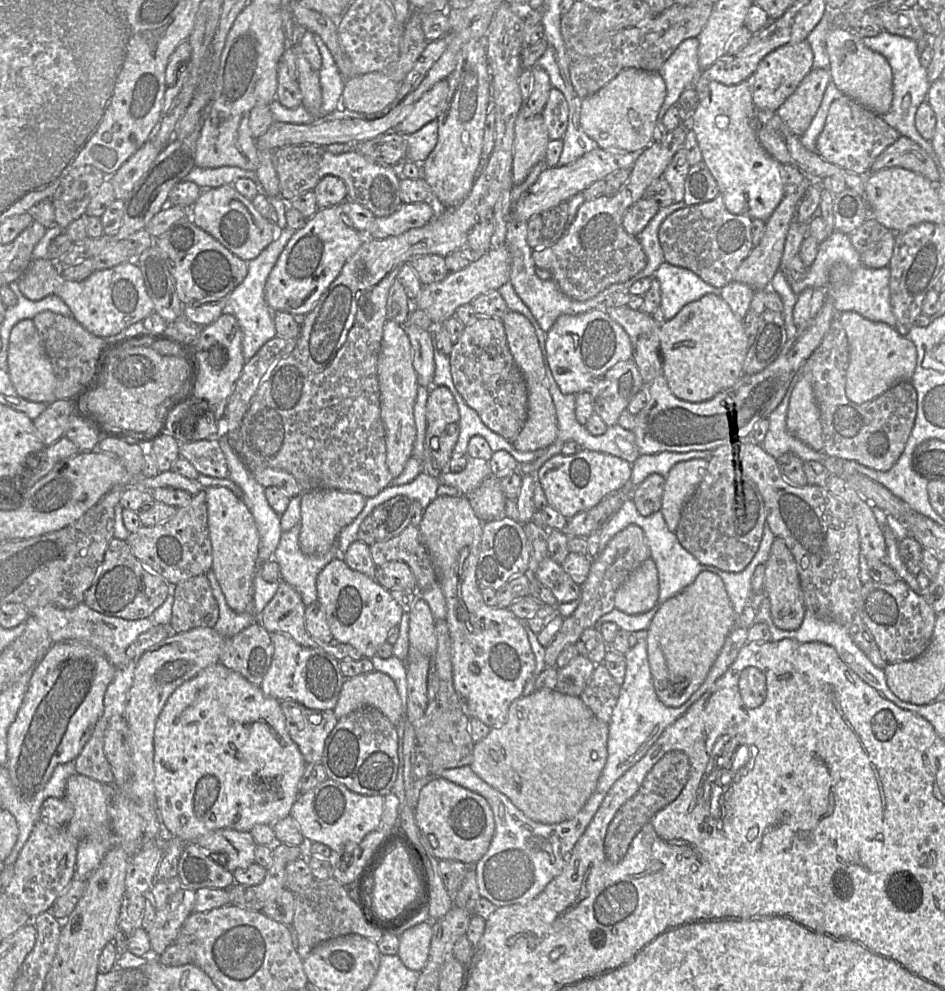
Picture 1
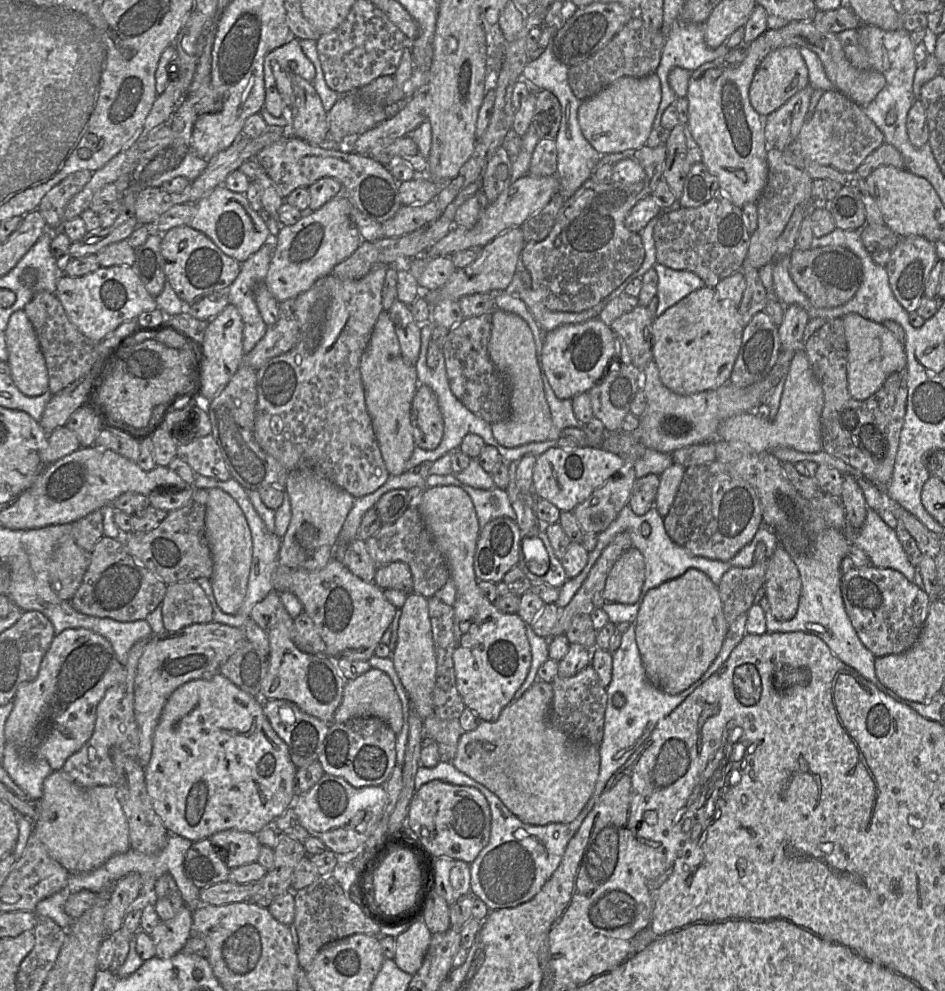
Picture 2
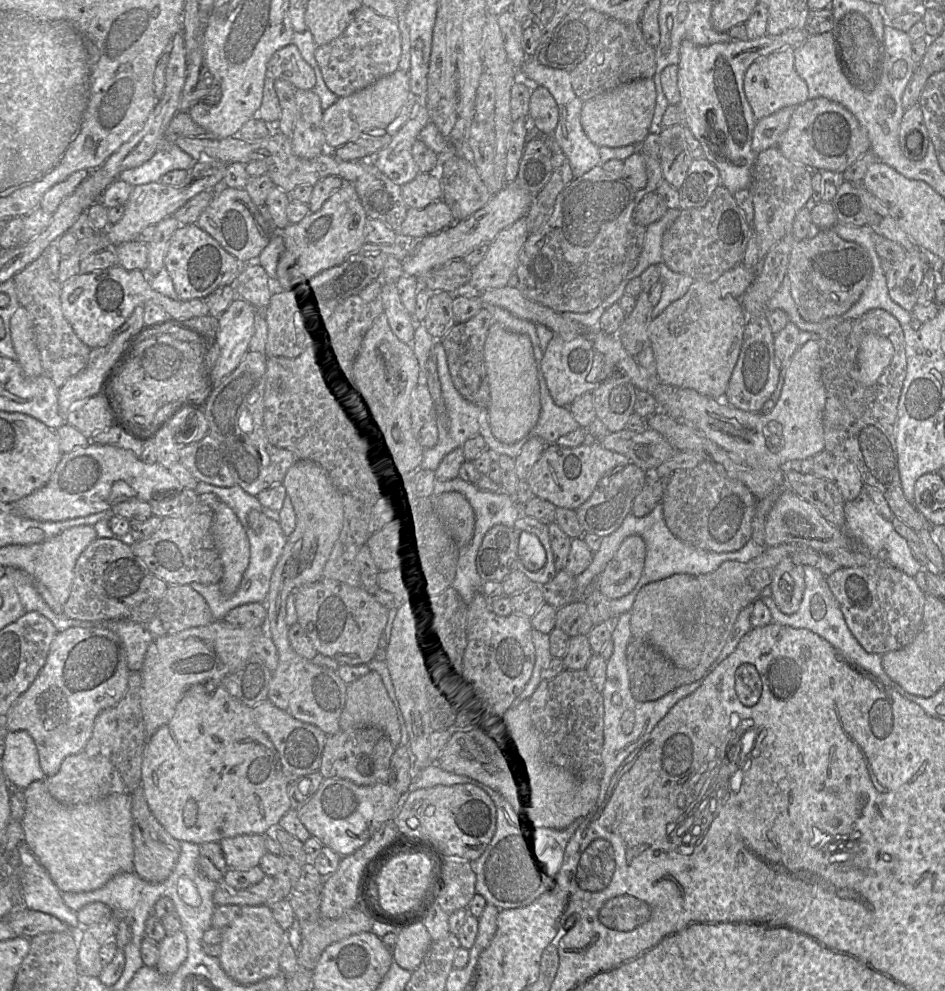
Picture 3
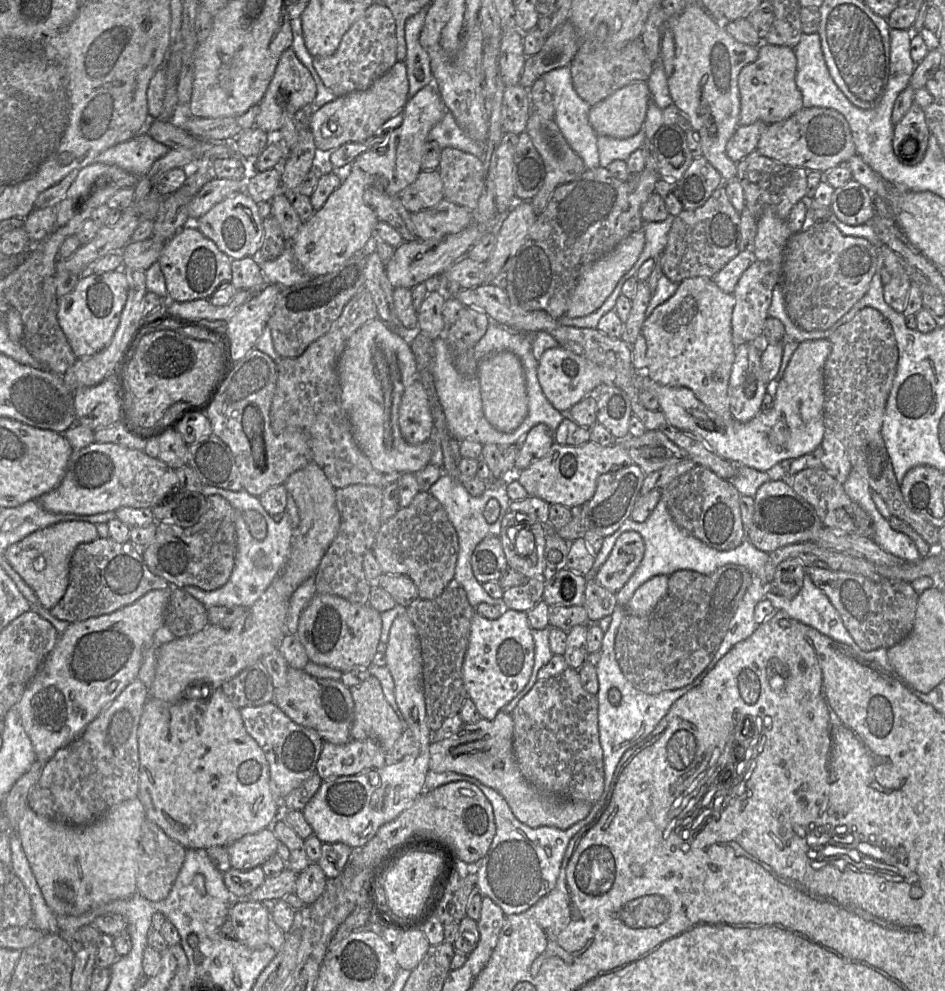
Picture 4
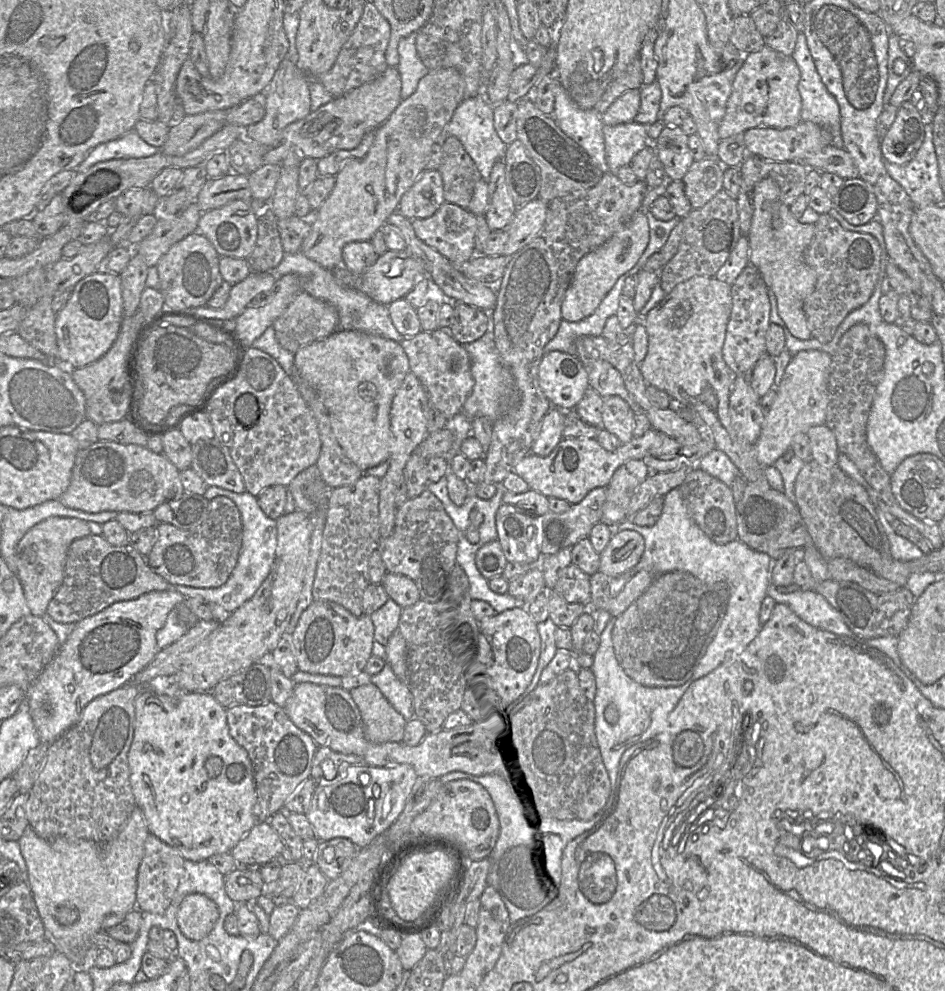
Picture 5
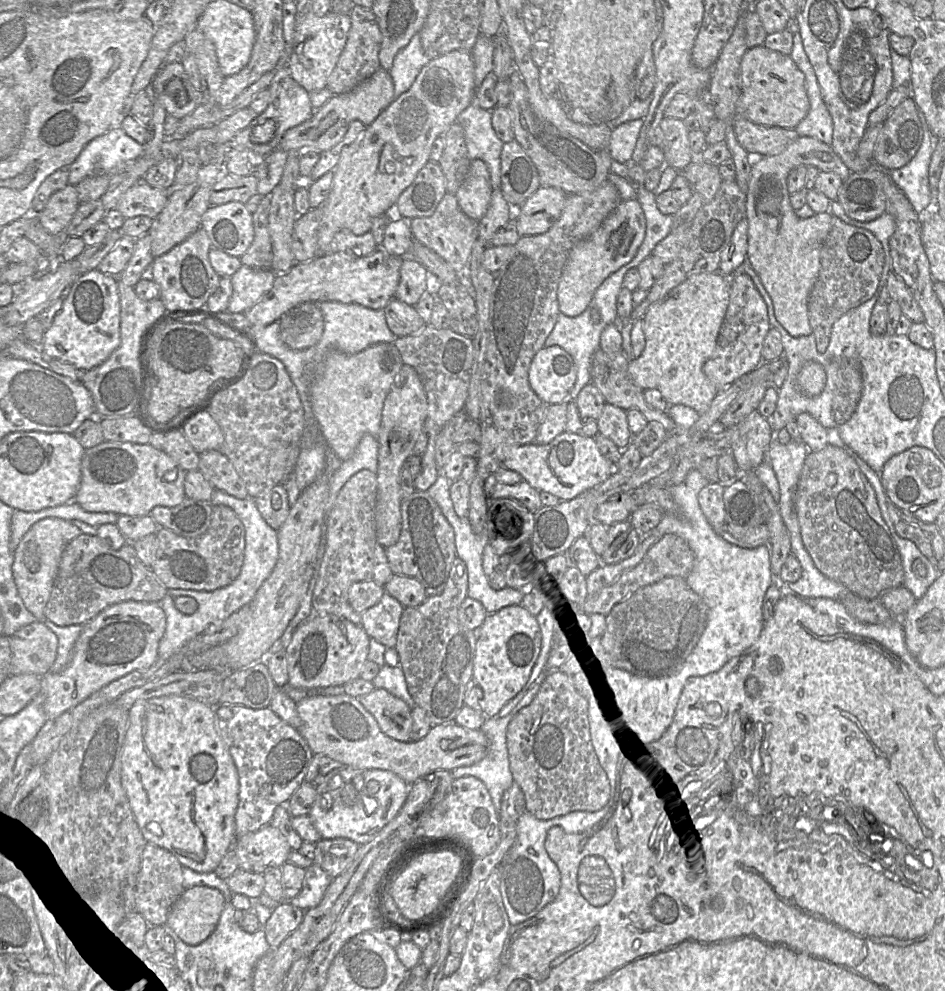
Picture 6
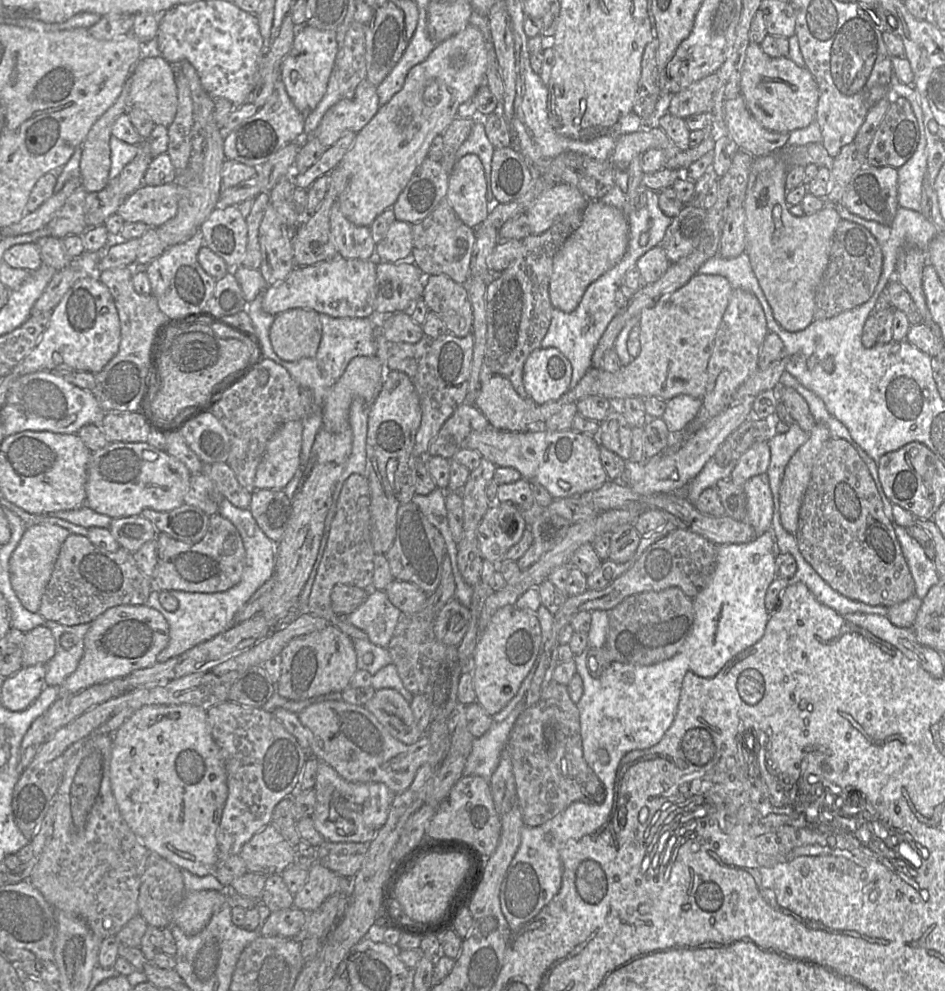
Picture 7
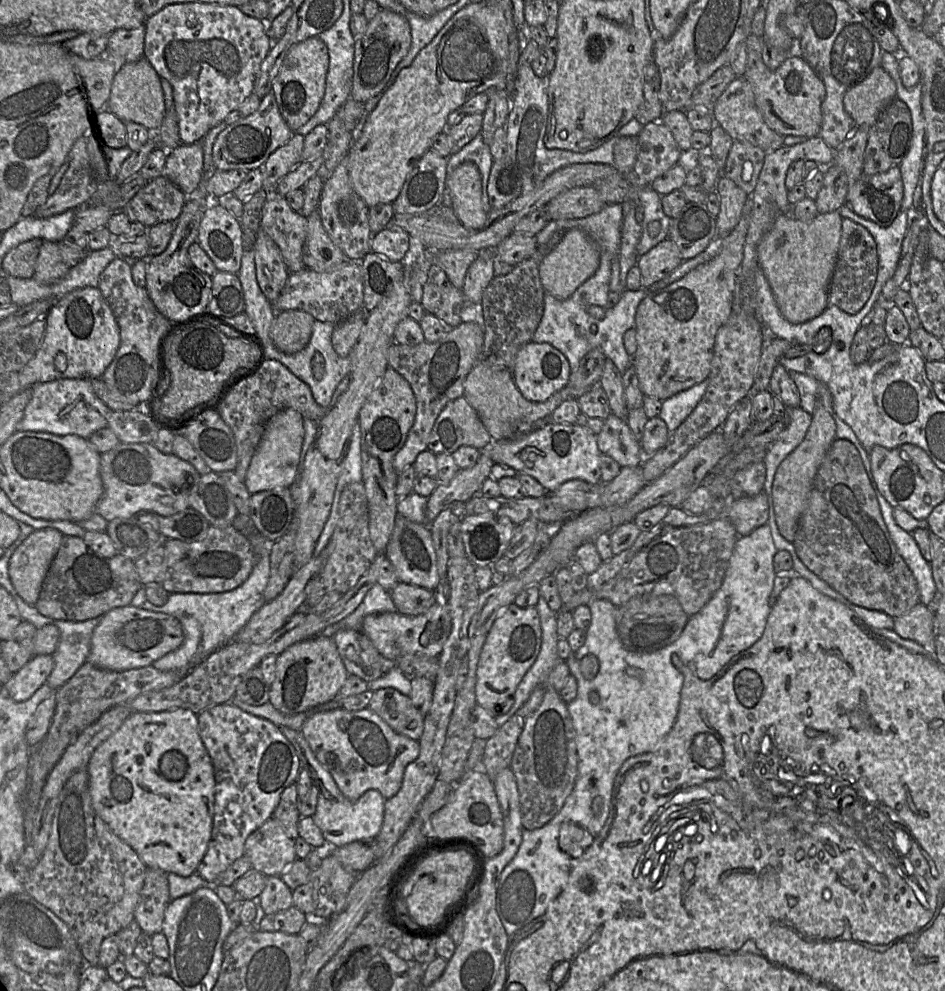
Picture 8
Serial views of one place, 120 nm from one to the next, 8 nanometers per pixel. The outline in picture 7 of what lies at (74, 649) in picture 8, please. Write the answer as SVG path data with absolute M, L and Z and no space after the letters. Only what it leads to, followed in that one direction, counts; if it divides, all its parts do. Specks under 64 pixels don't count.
M46 620L44 625L42 626L46 626L51 630L55 638L56 645L55 655L46 663L46 685L60 686L64 682L64 680L76 670L83 656L84 637L88 629L90 628L90 623L66 626L54 621Z

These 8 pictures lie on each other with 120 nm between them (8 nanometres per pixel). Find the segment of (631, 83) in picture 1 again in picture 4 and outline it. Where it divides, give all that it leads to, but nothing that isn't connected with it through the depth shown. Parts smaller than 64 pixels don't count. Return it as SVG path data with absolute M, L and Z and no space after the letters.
M647 82L629 84L591 106L589 123L597 135L629 138L643 128L649 101Z

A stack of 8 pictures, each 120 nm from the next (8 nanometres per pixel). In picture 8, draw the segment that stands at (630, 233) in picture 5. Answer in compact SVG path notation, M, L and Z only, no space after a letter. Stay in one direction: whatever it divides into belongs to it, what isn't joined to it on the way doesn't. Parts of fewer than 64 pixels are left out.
M582 230L566 231L559 243L549 251L539 265L539 276L545 293L559 300L568 299L600 264L600 252L593 240Z

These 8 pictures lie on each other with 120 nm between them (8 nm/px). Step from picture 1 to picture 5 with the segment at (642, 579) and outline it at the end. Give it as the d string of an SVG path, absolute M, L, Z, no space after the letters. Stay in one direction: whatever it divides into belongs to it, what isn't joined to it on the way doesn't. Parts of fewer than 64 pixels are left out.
M622 530L613 535L600 554L599 572L619 576L631 571L644 552L644 538L636 531Z

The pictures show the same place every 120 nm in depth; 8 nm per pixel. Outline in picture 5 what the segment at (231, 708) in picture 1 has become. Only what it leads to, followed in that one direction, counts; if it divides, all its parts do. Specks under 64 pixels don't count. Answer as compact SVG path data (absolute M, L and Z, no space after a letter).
M150 689L139 693L134 706L134 736L127 761L136 806L143 811L149 833L193 862L230 853L257 824L253 814L257 795L251 760L229 733L226 708L216 701L213 693L166 695Z

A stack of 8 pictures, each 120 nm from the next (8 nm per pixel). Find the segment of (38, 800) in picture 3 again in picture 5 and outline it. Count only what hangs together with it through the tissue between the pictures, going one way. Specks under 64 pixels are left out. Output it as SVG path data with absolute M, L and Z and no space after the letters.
M135 806L122 831L118 834L116 838L114 838L112 841L104 845L98 845L88 840L69 839L64 837L60 837L52 841L46 841L40 838L30 826L28 826L24 830L21 838L18 840L21 854L24 857L27 865L27 873L28 873L27 884L29 885L39 916L45 927L46 938L53 940L57 952L61 952L65 954L65 956L71 961L71 963L75 968L87 969L87 967L90 965L90 963L87 961L87 958L89 957L90 953L92 954L92 964L93 964L93 957L94 955L96 955L96 948L97 948L95 947L95 945L93 945L93 938L97 932L102 930L102 925L107 917L109 917L110 915L126 915L132 909L137 909L136 907L137 875L138 875L138 869L140 863L144 856L144 842L148 834L149 834L149 830L146 824L143 811L139 807Z

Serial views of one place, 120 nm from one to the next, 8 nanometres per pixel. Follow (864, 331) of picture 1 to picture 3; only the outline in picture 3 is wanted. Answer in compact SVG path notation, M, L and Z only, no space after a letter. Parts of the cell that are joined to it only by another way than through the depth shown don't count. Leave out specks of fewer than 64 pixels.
M866 334L857 354L858 381L870 386L876 382L891 361L894 348L885 336Z

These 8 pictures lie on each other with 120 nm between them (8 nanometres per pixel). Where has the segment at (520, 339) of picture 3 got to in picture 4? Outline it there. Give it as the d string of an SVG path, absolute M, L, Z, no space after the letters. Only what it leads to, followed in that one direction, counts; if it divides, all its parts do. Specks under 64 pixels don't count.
M511 352L482 356L477 365L477 377L480 382L482 409L486 420L500 432L514 432L528 414L525 376L520 359Z

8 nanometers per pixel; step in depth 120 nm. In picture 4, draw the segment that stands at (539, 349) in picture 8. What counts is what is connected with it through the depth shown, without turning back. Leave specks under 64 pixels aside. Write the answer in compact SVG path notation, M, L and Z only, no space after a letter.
M560 346L547 349L537 366L537 377L542 391L552 406L562 413L567 413L572 406L589 394L594 394L600 385L613 385L616 372L594 364Z

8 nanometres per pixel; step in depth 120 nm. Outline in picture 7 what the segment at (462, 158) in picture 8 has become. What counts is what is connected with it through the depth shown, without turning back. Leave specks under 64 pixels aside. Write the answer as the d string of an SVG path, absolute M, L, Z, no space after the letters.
M477 118L475 119L470 135L456 153L457 161L468 154L475 154L479 157L485 171L487 182L487 201L492 206L496 203L491 187L492 157L494 151L495 148L486 135L483 119Z

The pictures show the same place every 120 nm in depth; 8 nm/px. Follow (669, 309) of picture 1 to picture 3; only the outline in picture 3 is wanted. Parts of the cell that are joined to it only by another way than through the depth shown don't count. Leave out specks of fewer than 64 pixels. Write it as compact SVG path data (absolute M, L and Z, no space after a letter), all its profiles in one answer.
M664 262L657 264L662 292L659 302L653 307L652 318L657 317L669 304L682 297L695 281L687 274L680 274L670 270Z

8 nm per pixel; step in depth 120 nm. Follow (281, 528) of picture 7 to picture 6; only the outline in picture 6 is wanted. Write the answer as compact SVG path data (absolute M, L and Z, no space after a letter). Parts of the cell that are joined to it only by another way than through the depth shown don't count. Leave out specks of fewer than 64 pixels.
M283 484L263 490L254 499L255 505L266 523L278 531L285 522L290 506Z

